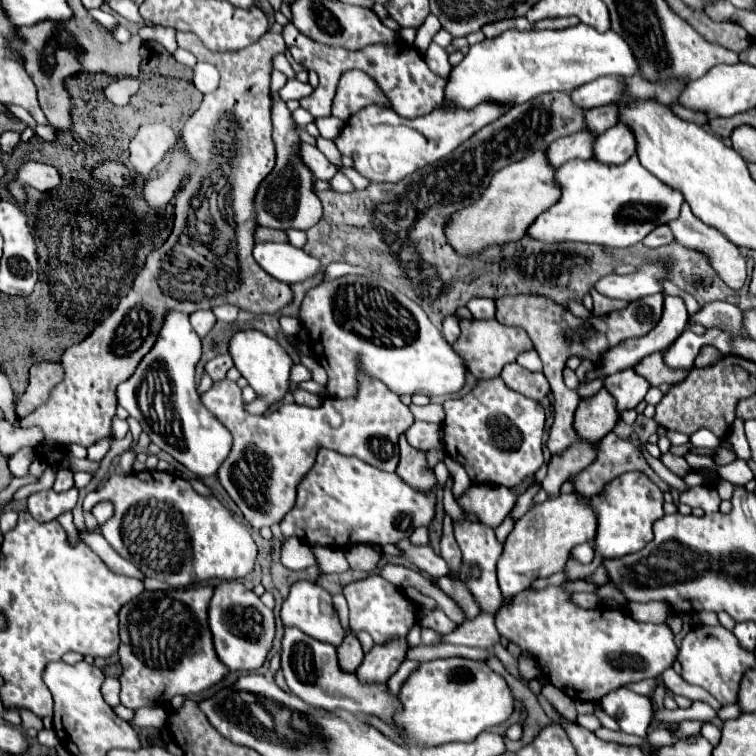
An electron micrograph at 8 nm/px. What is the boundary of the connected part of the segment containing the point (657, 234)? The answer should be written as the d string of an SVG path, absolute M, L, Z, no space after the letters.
M658 225L650 235L646 235L644 237L644 245L646 247L662 247L662 245L668 245L668 243L672 243L674 241L674 235L672 235L672 231L670 231L670 227L668 225Z

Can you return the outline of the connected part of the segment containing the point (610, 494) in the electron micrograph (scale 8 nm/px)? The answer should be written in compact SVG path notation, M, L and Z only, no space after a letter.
M640 471L624 473L604 485L602 493L590 497L590 507L596 515L598 529L594 551L602 559L620 559L644 549L652 541L652 523L664 515L662 491Z

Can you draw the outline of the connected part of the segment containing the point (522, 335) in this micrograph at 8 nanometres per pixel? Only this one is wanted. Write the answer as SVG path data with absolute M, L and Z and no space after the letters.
M462 319L460 329L462 329L462 335L458 337L458 341L452 347L464 359L466 367L470 369L470 373L476 379L482 379L482 377L488 379L490 375L498 375L506 363L512 363L512 361L516 361L516 357L520 353L534 349L532 339L528 337L528 333L524 329L506 327L506 325L500 325L494 319L492 321L468 321L468 319Z

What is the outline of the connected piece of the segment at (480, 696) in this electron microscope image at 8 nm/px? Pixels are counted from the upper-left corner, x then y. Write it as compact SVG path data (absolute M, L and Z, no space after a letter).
M464 657L420 663L400 689L402 711L394 715L394 727L410 749L438 747L450 741L474 741L484 729L506 721L514 709L514 697L506 681L482 661Z

